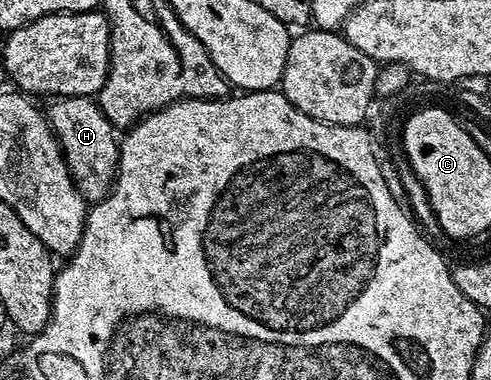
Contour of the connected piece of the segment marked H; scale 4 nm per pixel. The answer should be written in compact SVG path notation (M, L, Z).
M55 97L49 102L45 117L58 137L71 179L80 195L88 203L103 201L114 187L118 175L118 151L120 137L99 107L97 100L88 97Z

